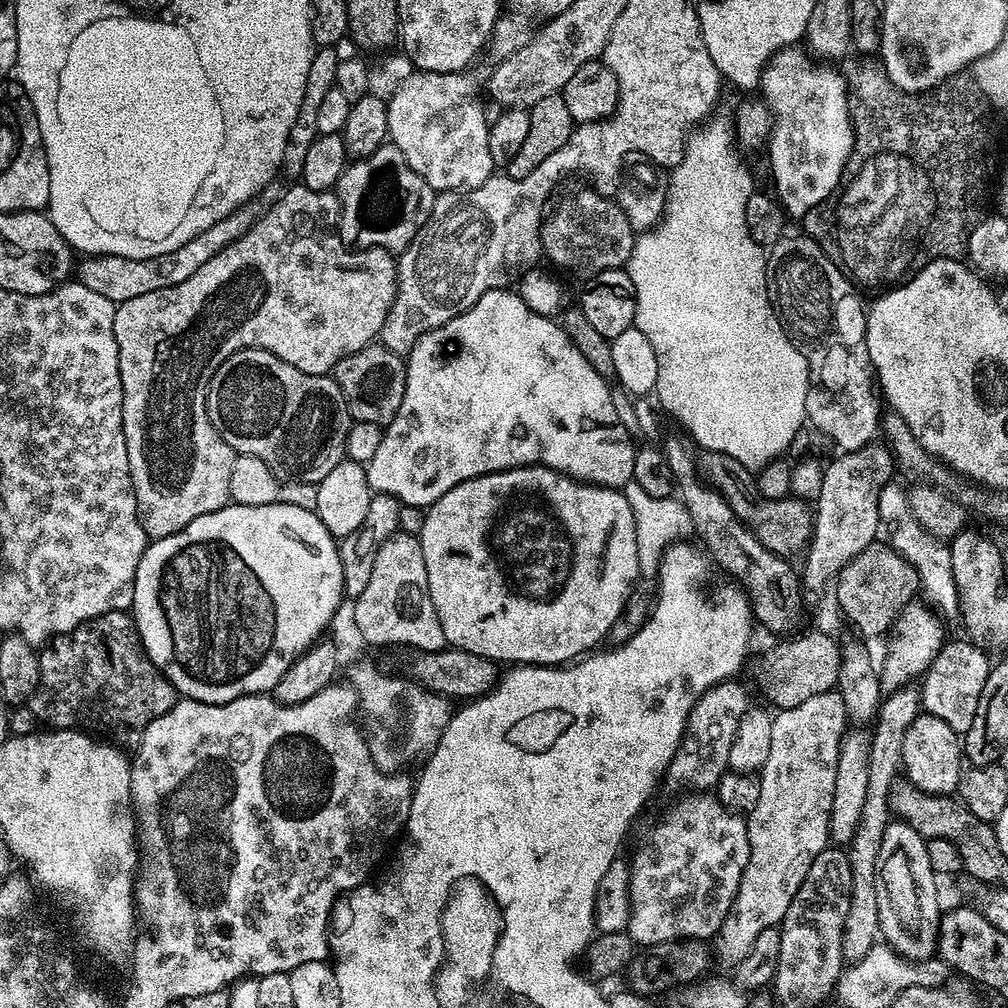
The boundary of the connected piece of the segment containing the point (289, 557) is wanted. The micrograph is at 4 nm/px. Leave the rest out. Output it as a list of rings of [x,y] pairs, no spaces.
[[[230,502],[217,512],[194,518],[194,522],[178,530],[178,534],[170,534],[166,538],[149,543],[142,554],[142,562],[138,562],[130,615],[136,624],[136,633],[140,635],[140,644],[150,662],[154,662],[156,669],[171,681],[181,697],[207,704],[225,704],[234,698],[271,693],[282,674],[290,670],[293,662],[327,633],[324,631],[327,630],[328,623],[335,618],[340,603],[345,603],[345,600],[340,545],[337,537],[327,529],[315,510],[279,502],[266,506],[242,506]]]

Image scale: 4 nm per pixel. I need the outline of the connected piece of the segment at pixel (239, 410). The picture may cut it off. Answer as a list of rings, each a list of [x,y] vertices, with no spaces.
[[[261,348],[236,352],[218,366],[208,391],[208,417],[237,456],[262,458],[281,482],[314,485],[320,484],[334,466],[346,459],[348,435],[354,423],[348,399],[335,378],[306,374]]]

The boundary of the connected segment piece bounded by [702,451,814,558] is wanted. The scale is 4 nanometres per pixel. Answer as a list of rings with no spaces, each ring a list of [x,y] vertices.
[[[709,451],[702,460],[702,470],[713,487],[719,489],[730,502],[734,514],[746,525],[751,532],[767,546],[771,552],[785,558],[792,558],[795,552],[803,553],[812,538],[814,512],[800,500],[792,500],[791,495],[778,498],[766,498],[756,489],[756,476],[740,461],[730,458],[721,452]]]

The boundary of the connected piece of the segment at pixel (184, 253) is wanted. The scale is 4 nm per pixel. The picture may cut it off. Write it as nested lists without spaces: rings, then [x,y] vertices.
[[[249,202],[229,212],[226,218],[215,220],[210,230],[202,230],[202,234],[191,236],[190,242],[182,242],[178,250],[158,252],[154,258],[139,260],[138,258],[126,258],[122,254],[92,254],[87,257],[84,265],[79,265],[82,283],[90,286],[90,290],[98,290],[106,298],[110,298],[113,304],[121,304],[130,298],[138,298],[138,294],[151,294],[154,290],[166,290],[166,286],[178,286],[178,282],[186,282],[190,274],[197,272],[201,266],[206,266],[214,254],[226,250],[238,238],[255,227],[262,216],[261,210],[256,209],[255,203]]]

